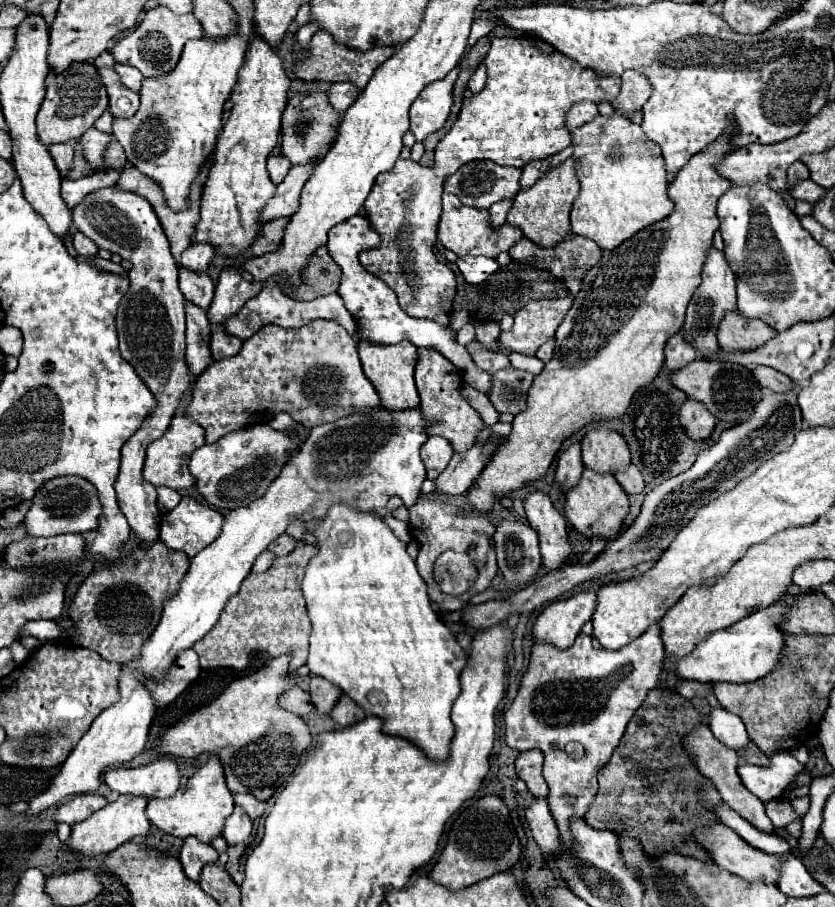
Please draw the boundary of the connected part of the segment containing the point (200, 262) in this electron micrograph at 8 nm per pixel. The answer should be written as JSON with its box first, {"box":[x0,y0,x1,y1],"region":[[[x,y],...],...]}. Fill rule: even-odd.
{"box":[180,244,214,272],"region":[[[194,244],[182,252],[180,266],[192,272],[206,272],[212,256],[214,256],[214,248],[210,244]]]}

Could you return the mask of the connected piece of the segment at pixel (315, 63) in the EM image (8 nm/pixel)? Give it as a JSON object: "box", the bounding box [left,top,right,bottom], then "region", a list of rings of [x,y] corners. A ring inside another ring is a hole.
{"box":[292,30,396,90],"region":[[[318,30],[310,40],[310,48],[306,50],[308,56],[304,60],[294,62],[292,74],[296,78],[308,80],[308,82],[352,82],[360,90],[364,90],[364,86],[368,84],[368,78],[374,74],[374,70],[382,62],[386,62],[394,52],[396,52],[394,46],[374,46],[368,52],[352,50],[344,44],[338,44],[330,34],[326,34],[326,30]]]}

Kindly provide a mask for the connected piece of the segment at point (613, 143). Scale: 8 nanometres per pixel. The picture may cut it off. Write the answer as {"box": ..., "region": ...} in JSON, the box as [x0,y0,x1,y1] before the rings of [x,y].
{"box":[572,116,674,250],"region":[[[596,116],[592,122],[572,132],[572,146],[576,158],[576,174],[582,184],[580,196],[572,206],[572,232],[594,240],[602,250],[614,250],[624,240],[632,238],[642,228],[660,222],[674,210],[674,202],[668,198],[668,172],[660,146],[650,142],[642,128],[622,116]]]}

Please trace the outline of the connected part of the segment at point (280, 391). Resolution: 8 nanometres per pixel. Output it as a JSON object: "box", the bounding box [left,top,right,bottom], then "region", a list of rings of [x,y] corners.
{"box":[186,320,380,444],"region":[[[318,320],[298,330],[284,330],[274,324],[262,326],[262,330],[244,342],[236,356],[214,362],[202,376],[194,380],[192,400],[186,406],[186,416],[206,430],[206,442],[212,444],[230,432],[246,428],[248,424],[254,426],[262,424],[264,420],[268,422],[278,412],[294,412],[294,420],[306,424],[310,430],[318,424],[336,422],[350,414],[372,410],[380,410],[380,398],[362,372],[356,340],[340,324],[332,320]]]}

